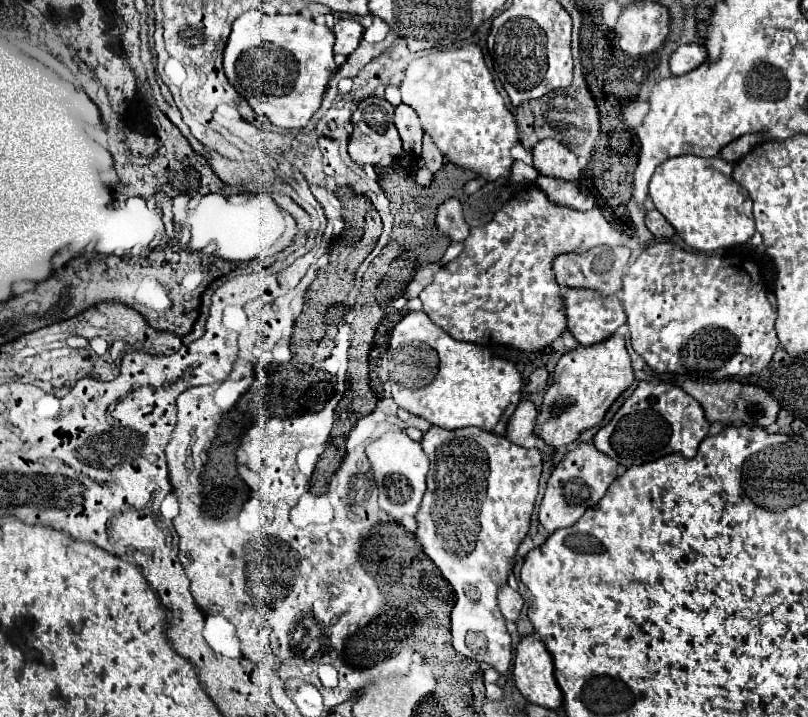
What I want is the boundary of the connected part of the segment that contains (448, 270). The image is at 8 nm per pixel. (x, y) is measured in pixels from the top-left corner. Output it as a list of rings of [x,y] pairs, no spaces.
[[[523,186],[519,192],[509,196],[509,200],[487,224],[471,228],[469,236],[463,240],[463,252],[445,264],[441,272],[433,276],[433,282],[419,294],[423,312],[431,318],[433,324],[443,328],[455,340],[481,346],[503,344],[525,354],[539,352],[567,332],[561,286],[553,274],[555,256],[565,252],[585,252],[599,244],[617,246],[619,238],[621,234],[603,218],[597,208],[581,212],[569,206],[557,206],[549,202],[541,188]]]

